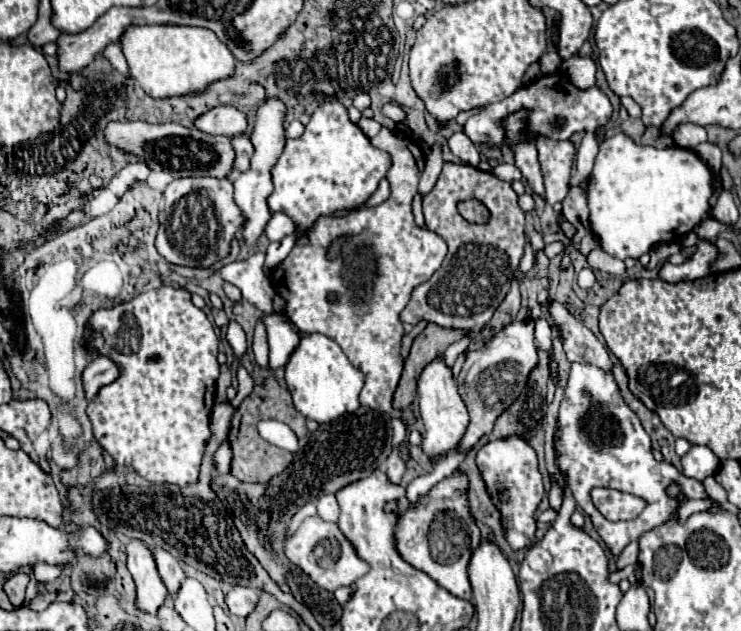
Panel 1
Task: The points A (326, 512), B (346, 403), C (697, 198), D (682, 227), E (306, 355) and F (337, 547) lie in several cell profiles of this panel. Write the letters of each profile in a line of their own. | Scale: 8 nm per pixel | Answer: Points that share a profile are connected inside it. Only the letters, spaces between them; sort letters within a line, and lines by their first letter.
A
B E
C D
F

